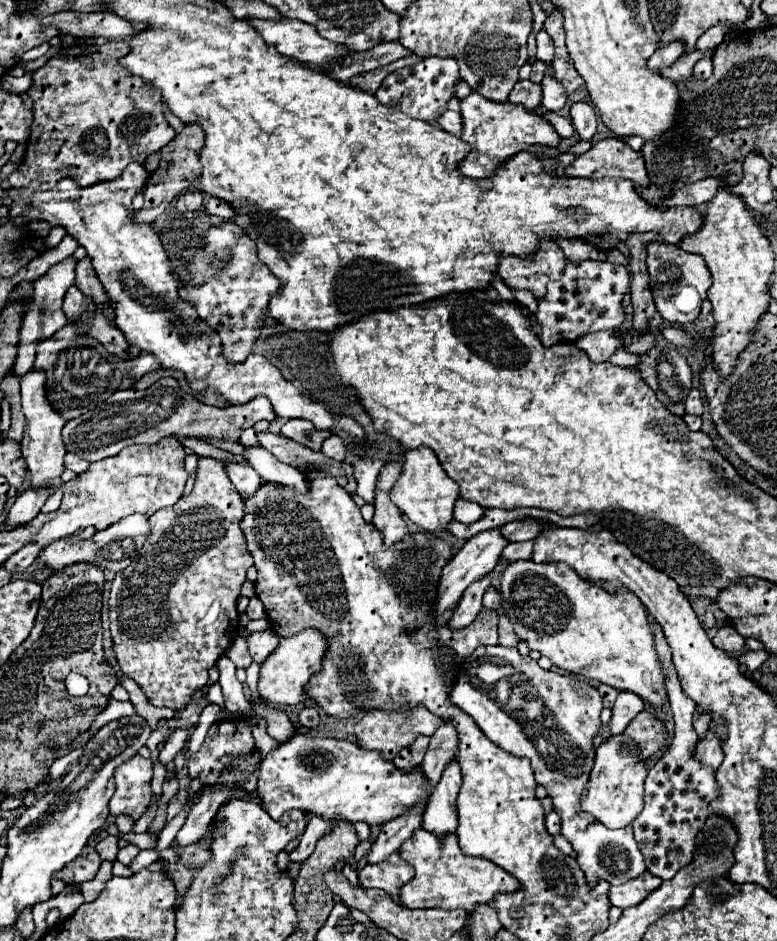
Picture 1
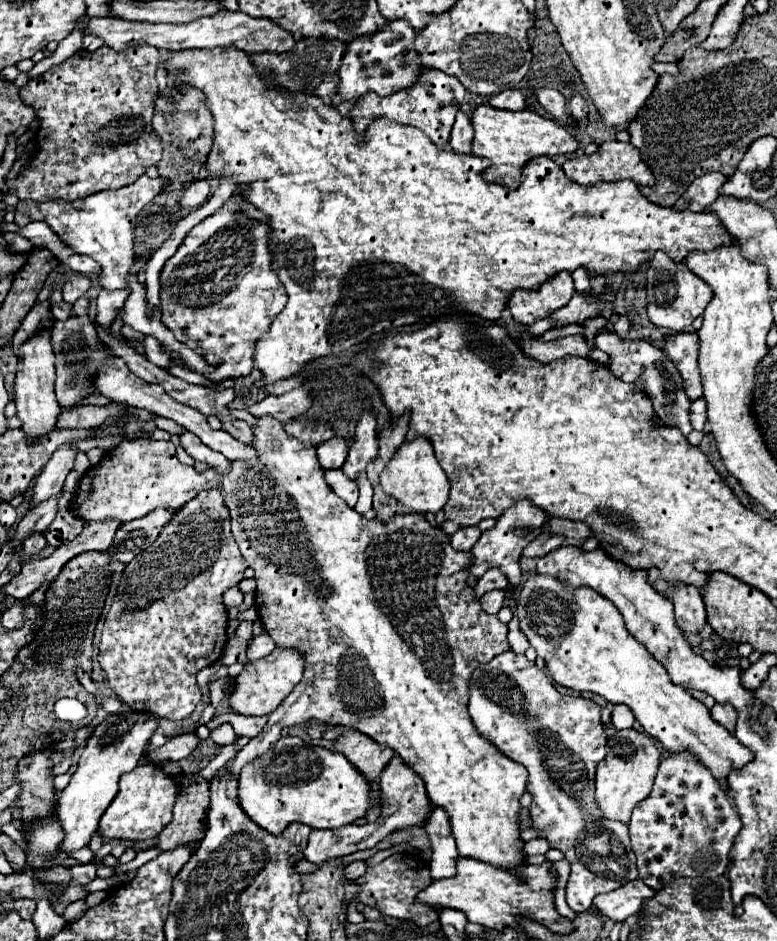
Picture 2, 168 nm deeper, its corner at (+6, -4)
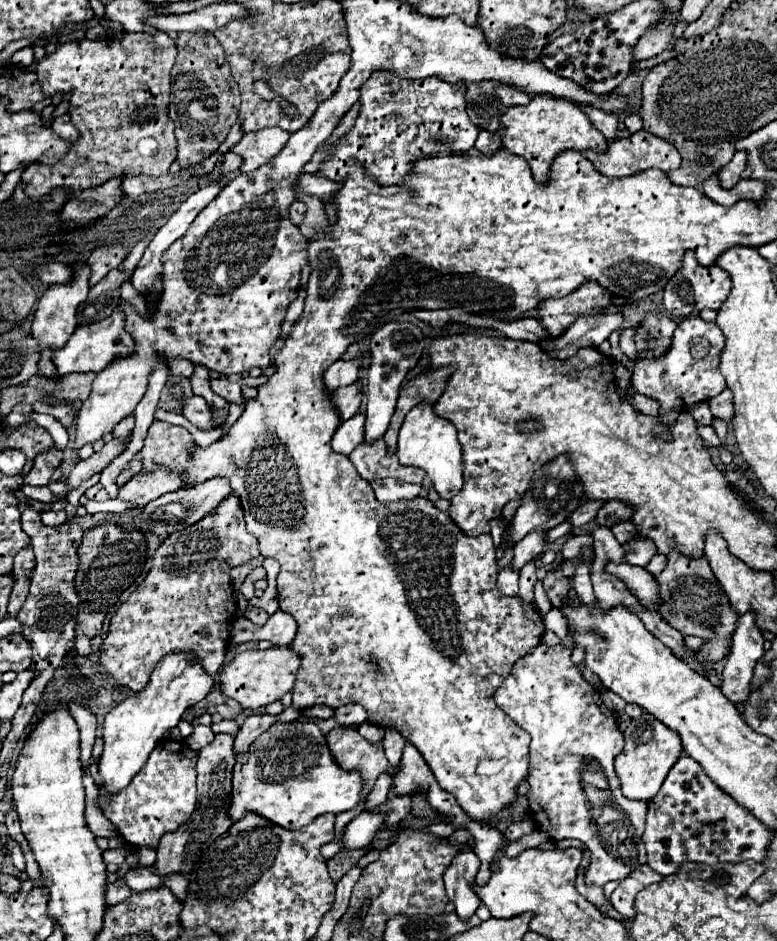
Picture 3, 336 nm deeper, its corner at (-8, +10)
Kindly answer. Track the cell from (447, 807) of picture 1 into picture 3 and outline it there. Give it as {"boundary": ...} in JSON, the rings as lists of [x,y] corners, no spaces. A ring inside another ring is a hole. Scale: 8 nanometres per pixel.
{"boundary":[[[464,843],[460,845],[460,851],[452,859],[452,865],[448,865],[448,869],[444,871],[446,895],[454,903],[456,915],[460,915],[462,921],[468,921],[470,915],[474,915],[480,905],[480,899],[470,887],[478,869],[480,869],[480,859],[470,849],[470,845]]]}

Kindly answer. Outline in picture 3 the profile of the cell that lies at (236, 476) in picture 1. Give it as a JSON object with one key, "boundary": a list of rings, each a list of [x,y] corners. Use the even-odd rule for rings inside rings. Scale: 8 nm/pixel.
{"boundary":[[[188,397],[184,401],[180,401],[182,407],[182,415],[186,415],[186,419],[196,425],[202,431],[214,431],[214,419],[212,419],[212,411],[208,407],[208,403],[202,397]]]}

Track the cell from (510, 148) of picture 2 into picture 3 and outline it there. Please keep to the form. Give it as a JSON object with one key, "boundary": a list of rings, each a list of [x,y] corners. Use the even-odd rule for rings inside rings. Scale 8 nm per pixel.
{"boundary":[[[532,97],[528,105],[512,105],[502,115],[502,147],[520,155],[528,161],[534,181],[544,183],[548,179],[548,169],[552,159],[564,149],[576,151],[606,151],[606,137],[588,121],[580,107],[572,101],[560,101],[558,97]]]}

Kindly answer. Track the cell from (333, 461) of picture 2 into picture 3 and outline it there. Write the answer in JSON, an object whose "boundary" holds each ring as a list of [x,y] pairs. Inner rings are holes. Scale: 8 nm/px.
{"boundary":[[[356,413],[352,419],[342,421],[332,437],[332,449],[342,455],[350,455],[364,441],[364,415]]]}

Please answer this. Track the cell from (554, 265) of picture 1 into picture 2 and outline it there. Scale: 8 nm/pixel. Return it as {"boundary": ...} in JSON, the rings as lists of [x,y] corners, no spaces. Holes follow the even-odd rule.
{"boundary":[[[562,273],[538,291],[516,291],[508,303],[512,317],[520,325],[532,325],[538,319],[562,309],[574,295],[574,281],[570,273]]]}

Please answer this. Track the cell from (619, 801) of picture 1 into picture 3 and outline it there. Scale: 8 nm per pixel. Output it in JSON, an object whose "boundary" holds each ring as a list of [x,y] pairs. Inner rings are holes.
{"boundary":[[[642,713],[638,719],[632,719],[630,725],[626,727],[624,741],[626,741],[626,745],[614,761],[616,775],[622,785],[622,793],[628,799],[648,801],[658,793],[670,767],[678,761],[678,757],[682,753],[680,737],[672,729],[668,729],[662,721],[654,719],[650,713]]]}

